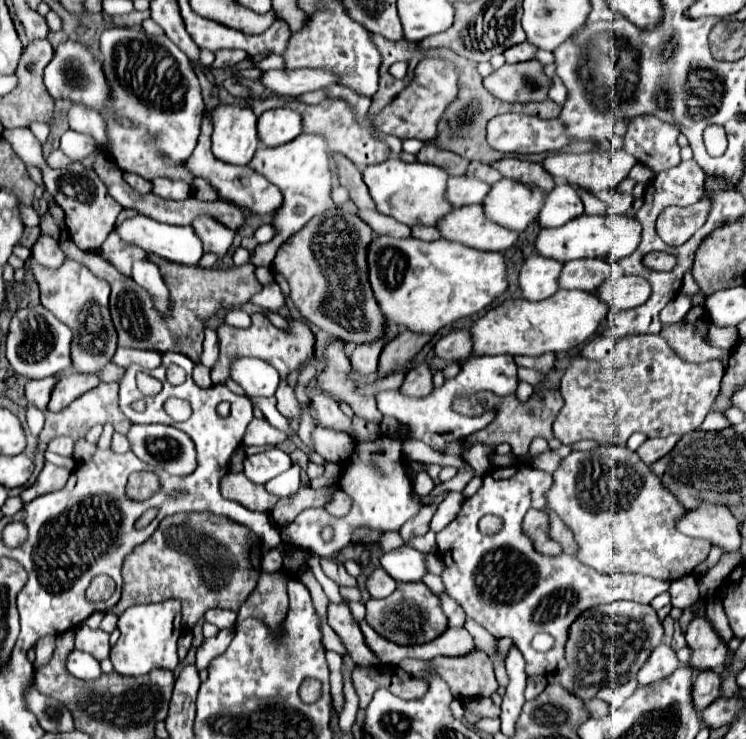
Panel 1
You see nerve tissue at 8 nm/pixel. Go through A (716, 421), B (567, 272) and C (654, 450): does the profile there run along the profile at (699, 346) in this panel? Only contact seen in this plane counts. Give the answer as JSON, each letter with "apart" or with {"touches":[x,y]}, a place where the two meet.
{"A":"apart","B":"apart","C":"apart"}

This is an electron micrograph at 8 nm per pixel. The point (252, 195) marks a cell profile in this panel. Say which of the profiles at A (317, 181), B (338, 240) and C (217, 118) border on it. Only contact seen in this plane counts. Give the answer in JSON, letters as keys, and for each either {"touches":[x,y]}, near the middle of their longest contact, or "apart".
{"A":{"touches":[271,183]},"B":"apart","C":{"touches":[211,145]}}

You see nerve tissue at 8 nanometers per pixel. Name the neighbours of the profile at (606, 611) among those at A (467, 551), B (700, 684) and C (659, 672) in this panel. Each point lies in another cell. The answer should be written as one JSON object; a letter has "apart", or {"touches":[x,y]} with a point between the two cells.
{"A":{"touches":[592,607]},"B":"apart","C":{"touches":[647,659]}}

